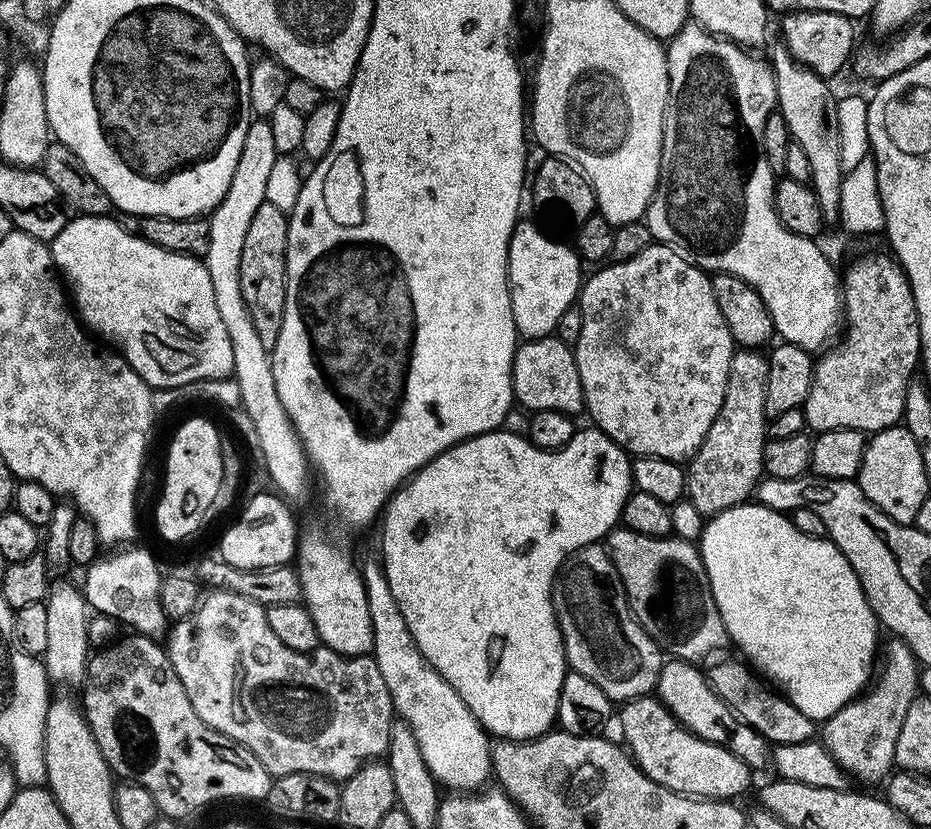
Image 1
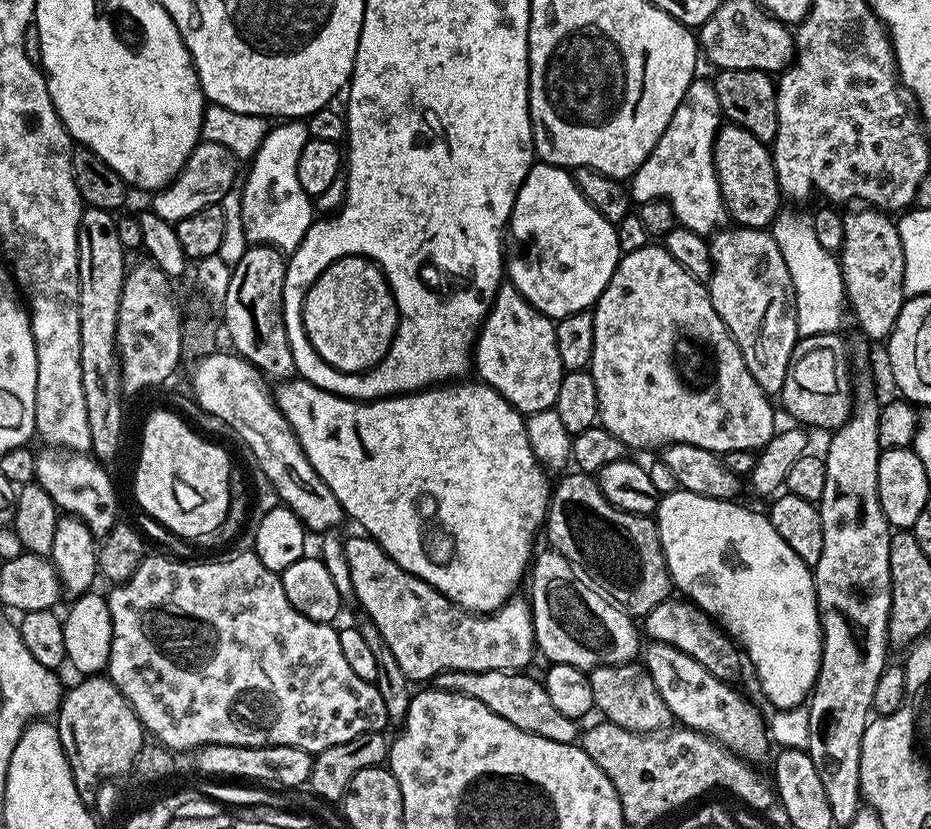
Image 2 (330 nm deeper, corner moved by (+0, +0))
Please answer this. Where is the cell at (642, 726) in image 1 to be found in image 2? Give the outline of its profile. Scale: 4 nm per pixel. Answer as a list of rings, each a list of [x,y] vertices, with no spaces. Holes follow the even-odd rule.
[[[643,663],[593,668],[588,672],[588,681],[590,690],[594,690],[595,711],[600,711],[604,715],[601,717],[609,724],[617,724],[631,732],[655,734],[665,731],[673,723],[670,706],[662,702],[662,694],[658,694],[658,686],[654,686],[654,678],[650,678]]]

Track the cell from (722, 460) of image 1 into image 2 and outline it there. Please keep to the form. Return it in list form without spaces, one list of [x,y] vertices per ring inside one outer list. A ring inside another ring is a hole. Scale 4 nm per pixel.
[[[721,227],[710,240],[712,277],[706,281],[708,297],[714,310],[718,310],[718,318],[722,318],[738,350],[744,355],[746,370],[750,370],[754,382],[762,386],[768,397],[776,398],[786,382],[792,351],[800,336],[796,321],[796,295],[790,282],[790,270],[786,270],[786,258],[782,258],[782,250],[778,242],[774,242],[771,231],[763,228],[728,227]]]

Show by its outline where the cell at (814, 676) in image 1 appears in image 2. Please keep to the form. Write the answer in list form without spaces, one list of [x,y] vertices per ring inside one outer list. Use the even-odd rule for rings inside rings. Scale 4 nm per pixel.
[[[677,490],[661,495],[654,519],[662,554],[677,593],[707,612],[742,649],[752,663],[756,680],[773,709],[801,707],[812,695],[820,673],[824,632],[820,629],[820,607],[816,605],[813,569],[774,530],[763,511],[751,512],[732,500],[715,500],[702,494]]]

